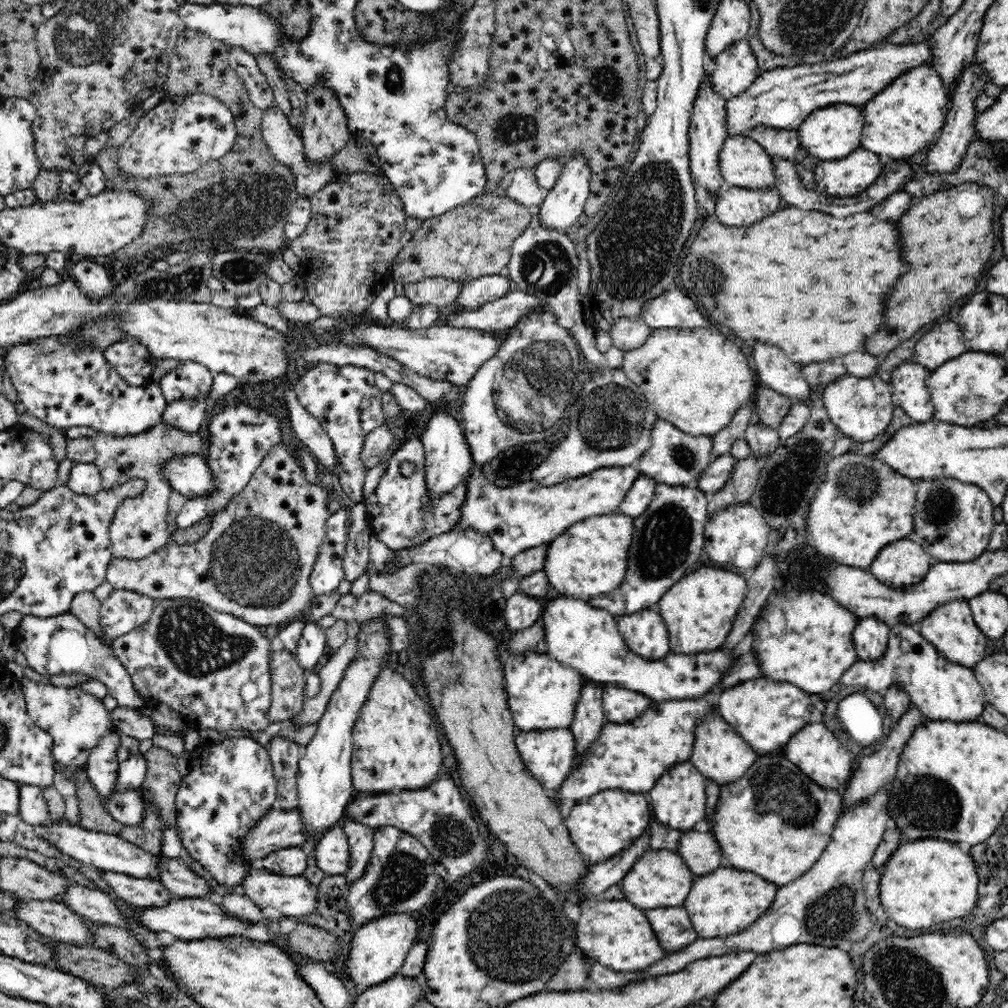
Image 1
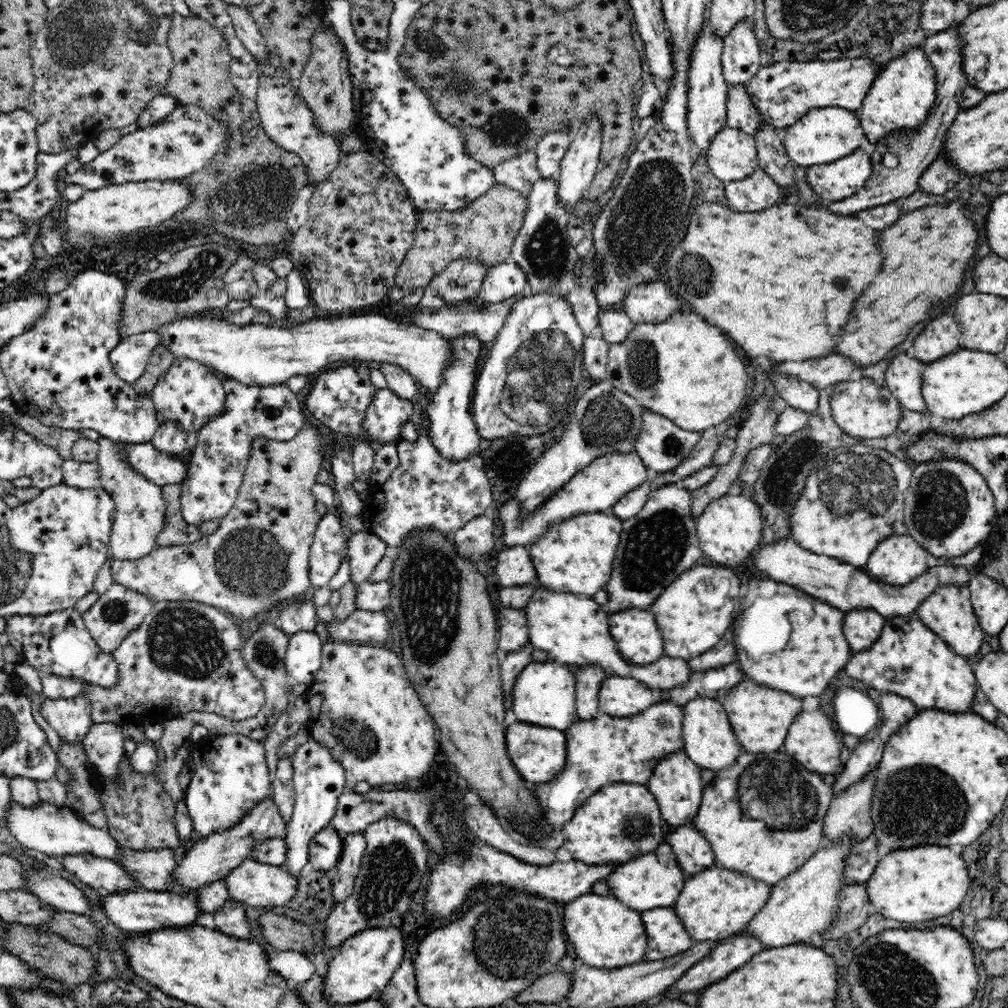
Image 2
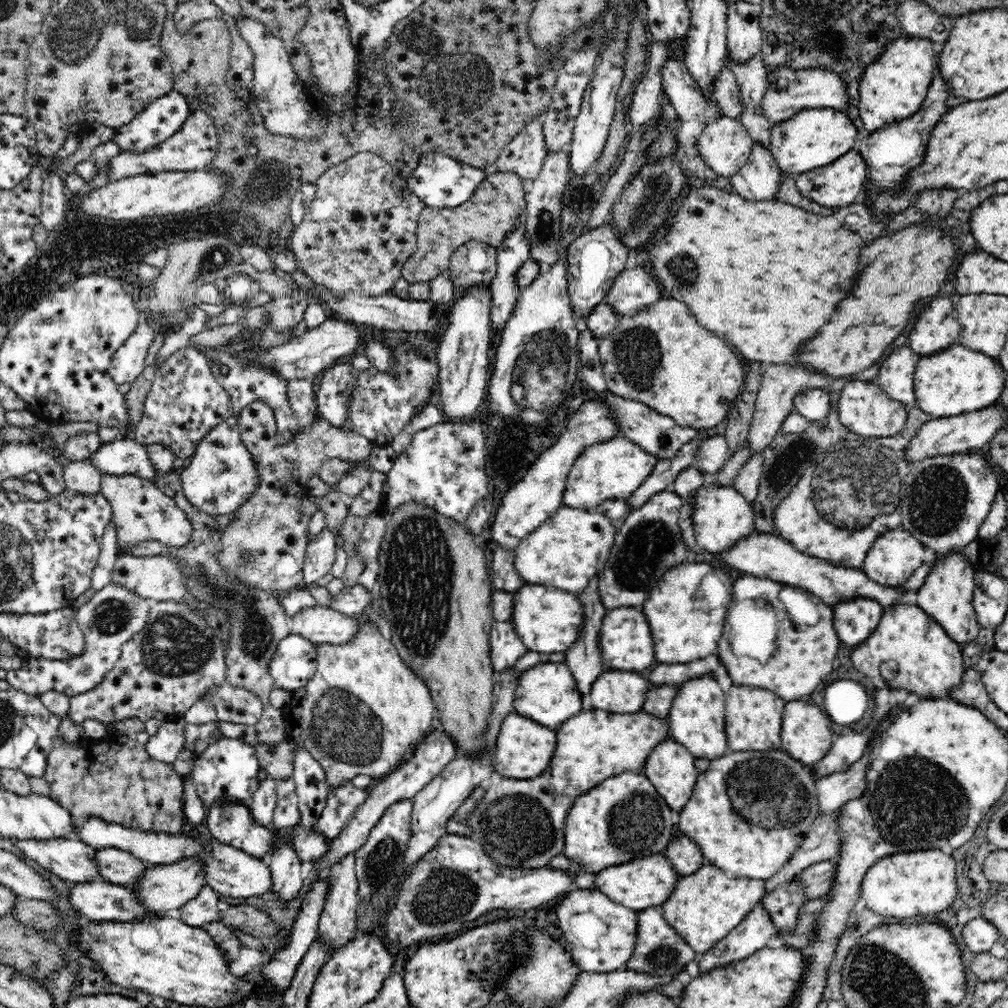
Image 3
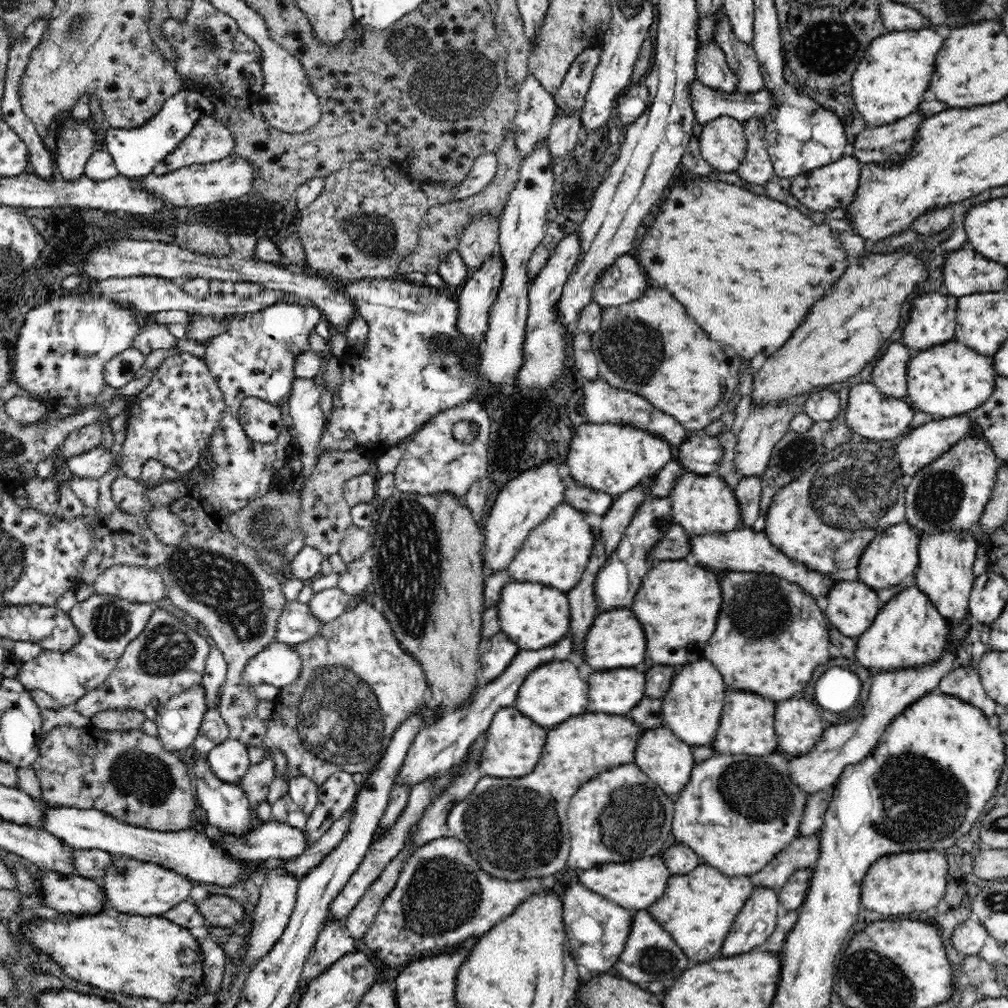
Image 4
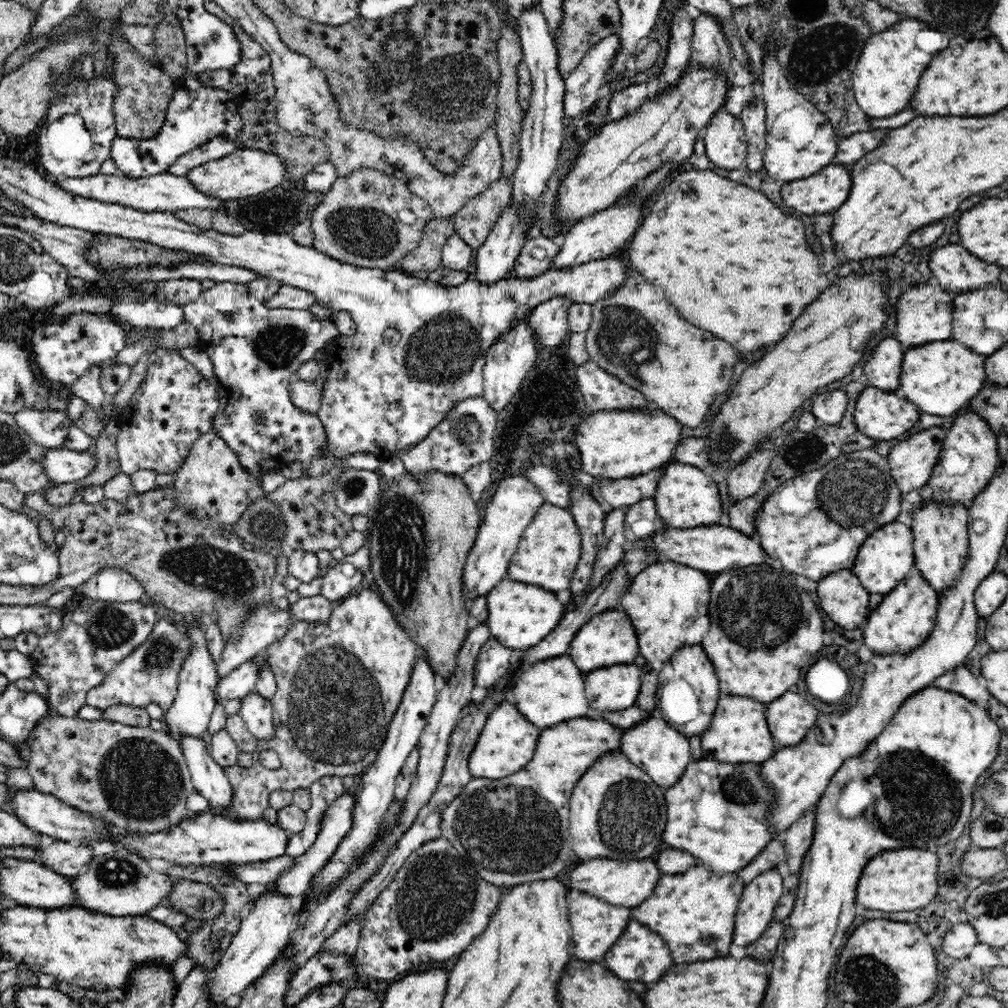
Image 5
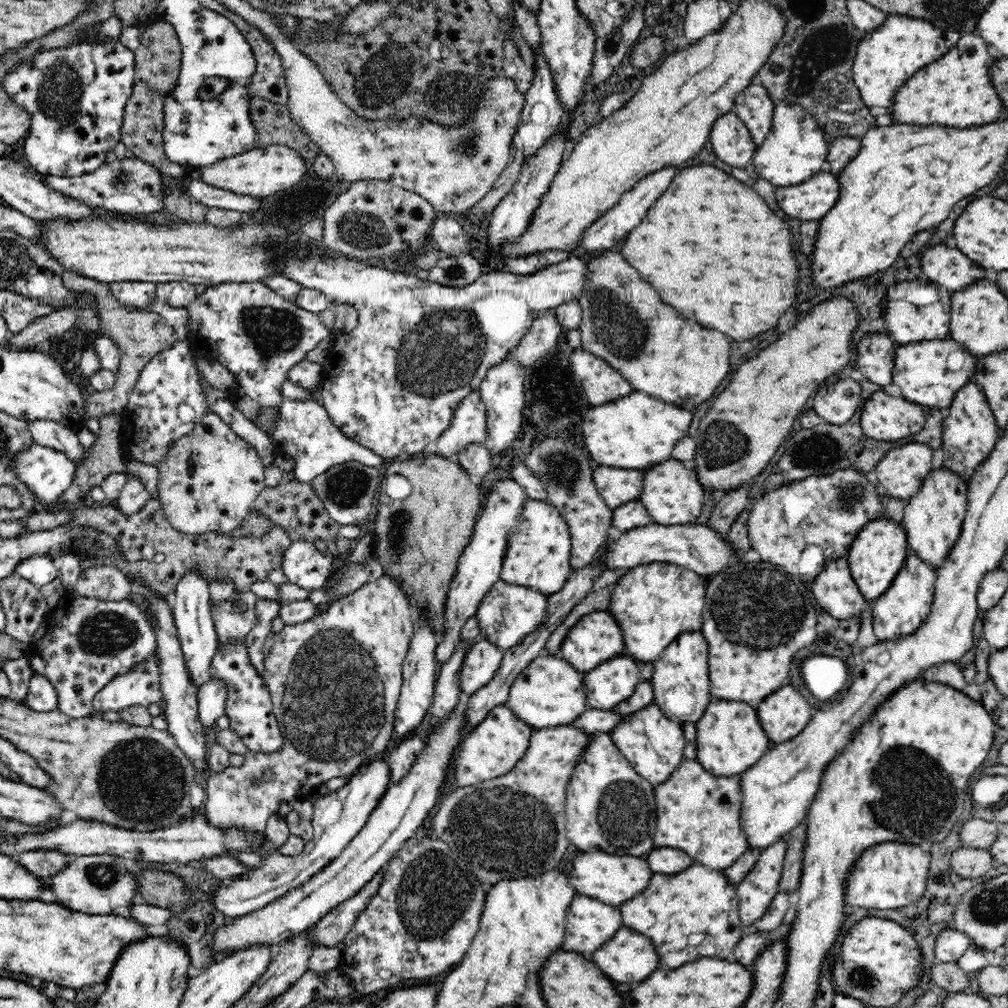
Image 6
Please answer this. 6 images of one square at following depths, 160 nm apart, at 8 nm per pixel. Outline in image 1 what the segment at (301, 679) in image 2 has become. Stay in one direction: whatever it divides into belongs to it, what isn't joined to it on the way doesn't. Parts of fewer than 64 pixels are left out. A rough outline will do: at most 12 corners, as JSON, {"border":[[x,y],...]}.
{"border":[[307,622],[298,640],[299,666],[311,672],[324,656],[327,638],[317,622]]}

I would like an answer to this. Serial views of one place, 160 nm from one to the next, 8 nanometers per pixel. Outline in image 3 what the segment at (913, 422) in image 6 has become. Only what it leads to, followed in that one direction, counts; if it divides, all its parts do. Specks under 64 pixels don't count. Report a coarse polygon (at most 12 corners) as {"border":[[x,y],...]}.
{"border":[[848,381],[840,422],[860,436],[888,438],[908,407],[876,381]]}

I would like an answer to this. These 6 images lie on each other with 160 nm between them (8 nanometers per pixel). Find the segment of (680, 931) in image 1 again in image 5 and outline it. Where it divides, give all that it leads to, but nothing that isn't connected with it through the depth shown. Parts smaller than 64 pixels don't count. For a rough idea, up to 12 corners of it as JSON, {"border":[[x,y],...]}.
{"border":[[632,920],[603,964],[652,986],[674,966],[656,932]]}

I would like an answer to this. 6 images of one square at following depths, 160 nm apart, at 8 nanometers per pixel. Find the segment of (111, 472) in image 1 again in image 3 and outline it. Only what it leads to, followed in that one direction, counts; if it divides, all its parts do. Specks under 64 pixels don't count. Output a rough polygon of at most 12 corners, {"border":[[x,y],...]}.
{"border":[[102,474],[117,545],[181,547],[193,527],[152,480]]}

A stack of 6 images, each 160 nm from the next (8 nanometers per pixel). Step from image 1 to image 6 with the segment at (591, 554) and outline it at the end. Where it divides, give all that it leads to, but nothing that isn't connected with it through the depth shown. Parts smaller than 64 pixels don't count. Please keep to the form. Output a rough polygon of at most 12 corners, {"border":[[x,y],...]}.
{"border":[[524,500],[500,579],[543,595],[573,573],[568,525]]}

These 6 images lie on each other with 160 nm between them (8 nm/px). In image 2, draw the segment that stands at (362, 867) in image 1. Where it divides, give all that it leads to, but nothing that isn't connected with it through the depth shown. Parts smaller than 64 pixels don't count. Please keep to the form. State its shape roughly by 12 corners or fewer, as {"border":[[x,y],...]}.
{"border":[[365,836],[343,840],[341,860],[332,873],[335,905],[354,892],[364,857]]}

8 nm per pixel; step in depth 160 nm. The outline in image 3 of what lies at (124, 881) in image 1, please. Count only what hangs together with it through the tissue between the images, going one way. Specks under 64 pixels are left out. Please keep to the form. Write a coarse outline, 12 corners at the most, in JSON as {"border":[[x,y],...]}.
{"border":[[76,838],[12,842],[61,880],[101,879],[97,850]]}

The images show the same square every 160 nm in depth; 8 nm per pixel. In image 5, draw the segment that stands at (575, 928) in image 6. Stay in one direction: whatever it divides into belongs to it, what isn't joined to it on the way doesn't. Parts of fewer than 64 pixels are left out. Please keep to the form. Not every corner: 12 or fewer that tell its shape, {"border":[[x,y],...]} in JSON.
{"border":[[568,892],[572,958],[603,964],[630,910]]}

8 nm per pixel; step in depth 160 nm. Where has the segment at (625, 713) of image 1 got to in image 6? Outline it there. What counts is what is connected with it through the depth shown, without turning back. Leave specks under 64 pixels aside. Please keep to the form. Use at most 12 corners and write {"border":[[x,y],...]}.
{"border":[[610,658],[584,676],[588,702],[612,710],[628,700],[640,671]]}

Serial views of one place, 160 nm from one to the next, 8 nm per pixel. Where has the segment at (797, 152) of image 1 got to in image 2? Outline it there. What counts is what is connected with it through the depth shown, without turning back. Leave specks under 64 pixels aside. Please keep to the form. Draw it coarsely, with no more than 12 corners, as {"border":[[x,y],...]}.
{"border":[[744,85],[729,86],[727,125],[754,136],[761,114]]}

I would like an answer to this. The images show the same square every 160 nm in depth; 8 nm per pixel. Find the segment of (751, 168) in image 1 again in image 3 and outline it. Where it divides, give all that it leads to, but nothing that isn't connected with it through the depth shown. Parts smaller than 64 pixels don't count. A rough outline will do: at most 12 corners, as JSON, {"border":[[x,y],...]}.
{"border":[[717,116],[698,136],[710,170],[730,178],[754,144],[739,119]]}

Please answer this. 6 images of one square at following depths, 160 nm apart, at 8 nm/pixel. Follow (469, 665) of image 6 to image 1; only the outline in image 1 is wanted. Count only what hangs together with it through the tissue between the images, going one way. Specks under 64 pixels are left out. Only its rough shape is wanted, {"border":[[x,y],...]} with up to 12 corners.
{"border":[[516,592],[503,614],[510,632],[540,619],[543,600]]}

